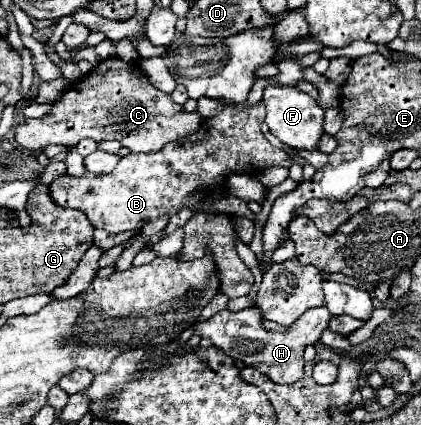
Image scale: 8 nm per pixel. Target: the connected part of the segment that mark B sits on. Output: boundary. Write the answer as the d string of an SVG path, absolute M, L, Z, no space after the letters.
M218 99L218 101L222 103L222 111L218 111L214 117L204 119L202 125L200 125L200 129L198 129L198 133L192 133L190 137L182 137L178 143L168 143L168 145L166 145L162 151L158 151L158 153L130 153L130 155L126 155L126 157L120 159L120 163L116 165L116 169L112 169L110 173L104 173L104 175L84 173L82 177L72 177L72 175L60 175L60 177L56 177L56 179L48 185L50 195L52 195L52 201L54 201L58 207L70 207L70 209L80 209L80 211L84 211L94 229L104 229L104 231L108 231L108 233L122 233L122 231L138 229L140 225L148 225L148 223L152 223L152 221L156 221L156 219L170 219L170 217L174 217L178 211L182 211L184 207L196 209L196 207L200 207L200 205L202 205L204 201L208 201L208 199L228 195L228 193L226 193L226 179L228 179L230 173L250 173L250 175L258 175L260 171L264 171L264 169L268 169L268 167L276 167L276 165L280 165L280 167L290 167L290 165L294 163L294 159L292 159L286 151L276 149L276 147L264 137L264 133L262 133L262 129L260 129L260 127L262 127L262 121L264 121L264 103L262 103L262 101L258 101L256 105L244 107L244 109L238 109L238 107L236 107L234 103L230 103L230 101L222 101L222 99Z

